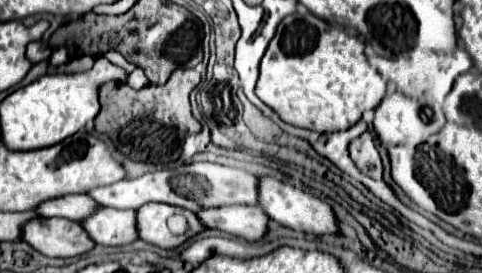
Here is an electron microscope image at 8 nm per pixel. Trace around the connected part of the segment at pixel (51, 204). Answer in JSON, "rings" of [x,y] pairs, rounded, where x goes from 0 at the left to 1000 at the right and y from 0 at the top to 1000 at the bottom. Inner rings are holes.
{"rings":[[[131,714],[85,744],[73,773],[85,795],[135,795],[172,810],[176,795],[185,795],[185,780],[193,780],[193,766],[205,766],[205,751],[185,714]]]}

